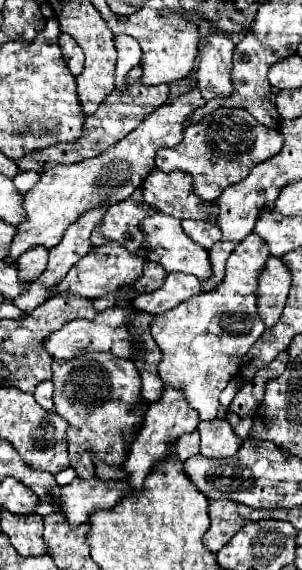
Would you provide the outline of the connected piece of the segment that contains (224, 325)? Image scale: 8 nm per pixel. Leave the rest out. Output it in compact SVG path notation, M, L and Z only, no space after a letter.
M255 233L247 235L229 255L225 277L217 289L195 295L175 309L153 317L151 335L163 353L159 377L165 385L181 389L187 403L197 409L201 419L217 417L219 393L237 375L243 355L265 331L265 325L257 315L255 289L257 277L267 259L267 243Z

